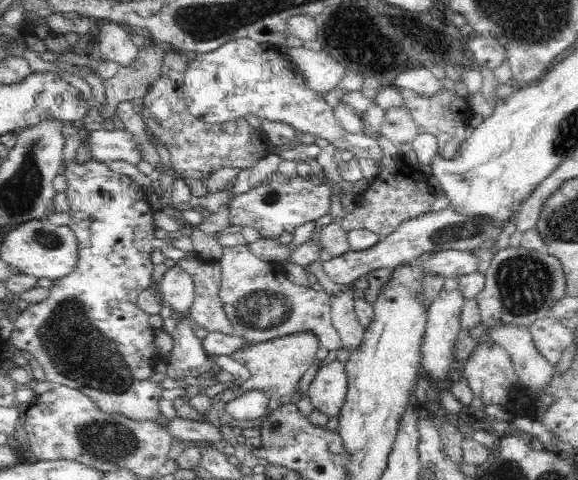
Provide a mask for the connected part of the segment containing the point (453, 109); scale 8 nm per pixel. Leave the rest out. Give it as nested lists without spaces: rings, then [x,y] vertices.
[[[398,86],[397,89],[403,97],[403,105],[409,109],[412,118],[417,123],[419,133],[430,133],[431,135],[434,135],[437,138],[437,154],[439,154],[441,158],[452,158],[458,152],[459,144],[465,139],[465,136],[471,135],[472,133],[472,130],[467,129],[469,126],[468,119],[469,117],[473,117],[474,114],[470,108],[468,98],[459,96],[454,89],[445,89],[444,87],[439,89],[439,91],[435,91],[433,97],[421,97],[410,89],[402,89],[402,87]]]

